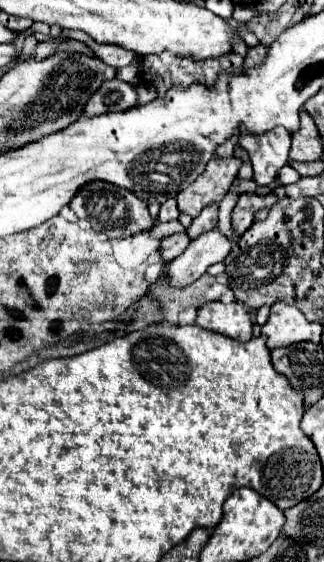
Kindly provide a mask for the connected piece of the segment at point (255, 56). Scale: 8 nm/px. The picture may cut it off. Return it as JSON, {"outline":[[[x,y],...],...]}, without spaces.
{"outline":[[[258,45],[258,47],[254,47],[254,49],[248,49],[248,55],[246,55],[246,59],[244,59],[244,69],[248,71],[250,67],[256,67],[256,65],[264,63],[264,57],[266,57],[264,45]]]}

